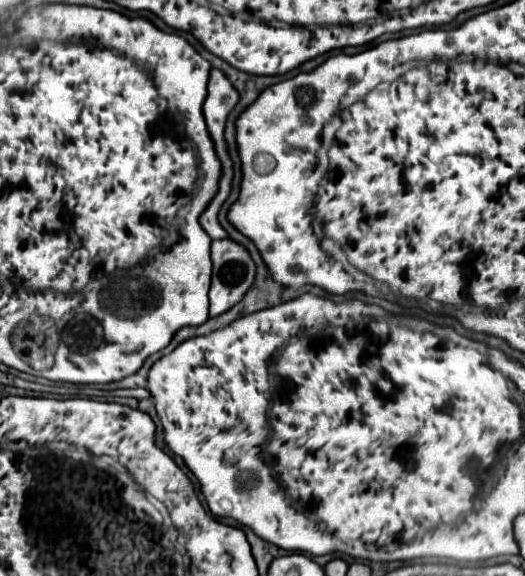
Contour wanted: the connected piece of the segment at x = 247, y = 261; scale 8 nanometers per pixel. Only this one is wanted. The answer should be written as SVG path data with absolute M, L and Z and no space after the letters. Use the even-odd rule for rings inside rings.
M231 239L213 241L211 259L213 275L209 289L209 315L217 317L243 299L253 283L255 263L249 253Z

